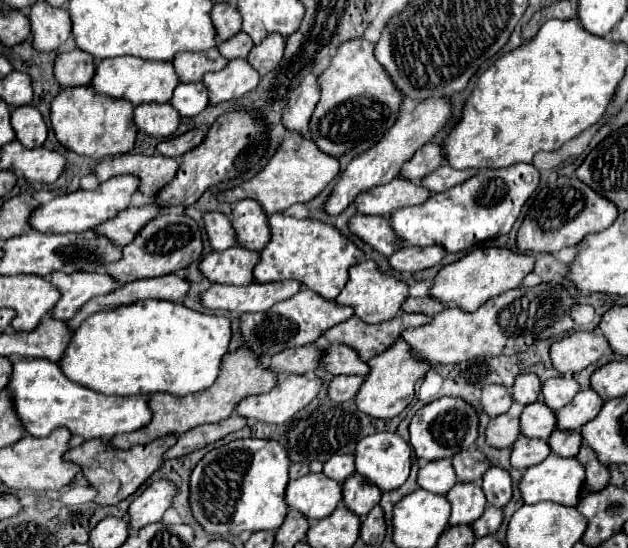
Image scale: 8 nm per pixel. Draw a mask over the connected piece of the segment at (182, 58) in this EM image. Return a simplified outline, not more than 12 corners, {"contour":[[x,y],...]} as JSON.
{"contour":[[217,48],[179,52],[173,58],[181,82],[227,66]]}

